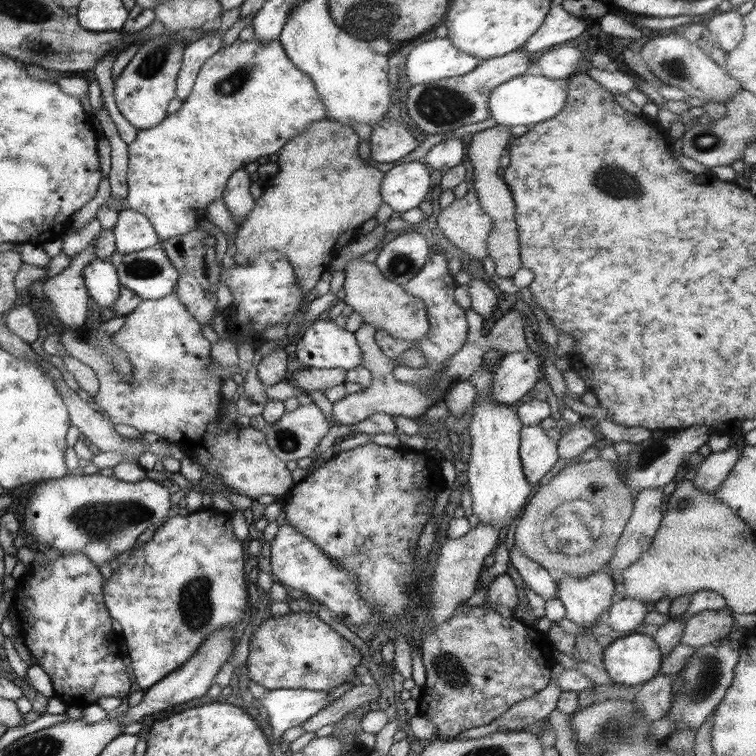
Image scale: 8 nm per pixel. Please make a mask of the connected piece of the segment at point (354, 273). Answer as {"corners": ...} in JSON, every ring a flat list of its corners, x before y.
{"corners":[[360,257,349,261,344,271,344,301,362,316,364,323,375,326,376,330,384,329,402,340,417,341,426,336,430,323,422,299,410,296,403,285,390,282,374,263]]}

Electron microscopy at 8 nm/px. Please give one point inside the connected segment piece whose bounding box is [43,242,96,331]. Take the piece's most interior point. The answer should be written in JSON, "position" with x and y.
{"position":[67,291]}

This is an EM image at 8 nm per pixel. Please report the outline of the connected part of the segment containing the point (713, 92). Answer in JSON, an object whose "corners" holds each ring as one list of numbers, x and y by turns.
{"corners":[[668,34,652,37,644,44,640,52,641,62,660,80,670,86,678,86,694,98,703,98,726,104,729,98,738,90,741,84,715,63,710,55,678,34]]}

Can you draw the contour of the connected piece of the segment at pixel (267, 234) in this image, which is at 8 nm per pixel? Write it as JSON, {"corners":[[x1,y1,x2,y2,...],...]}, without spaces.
{"corners":[[324,119,312,123,305,132,286,143,278,153,279,171,264,181,263,194,256,199,247,220,239,226,235,240,237,249,249,260,259,252,281,252,295,268,299,287,306,293,314,288,338,252,360,235,362,224,374,218,382,206,381,182,385,173,364,163,358,155,360,142,352,126]]}

